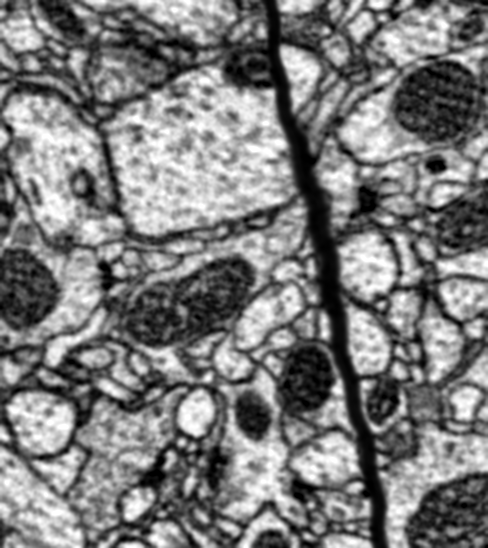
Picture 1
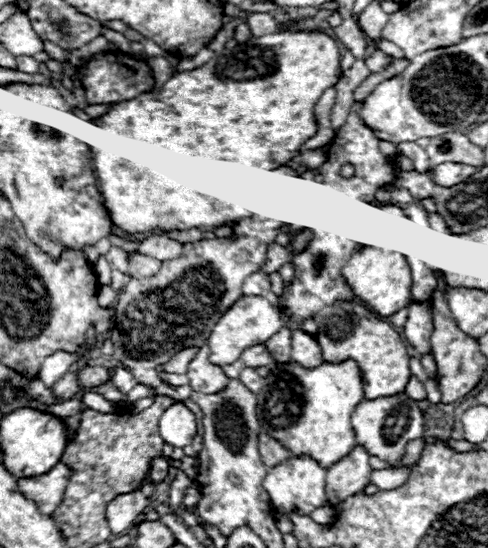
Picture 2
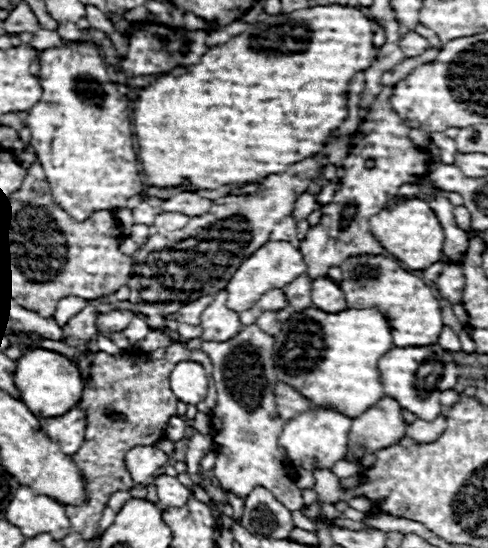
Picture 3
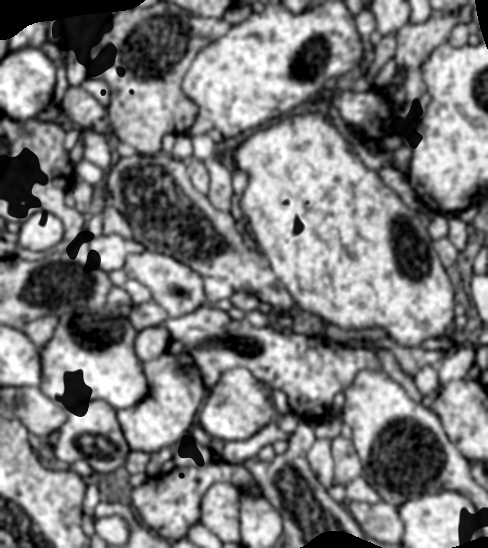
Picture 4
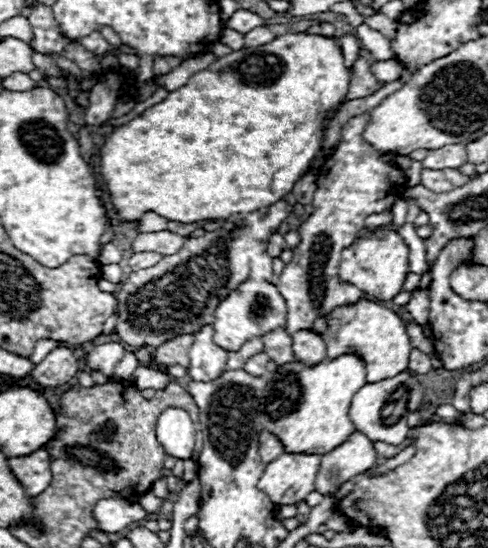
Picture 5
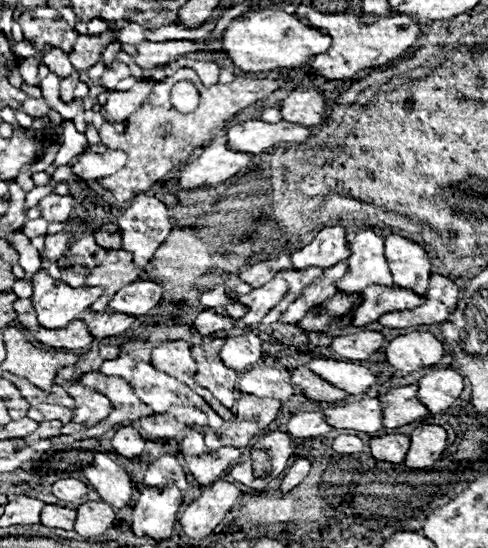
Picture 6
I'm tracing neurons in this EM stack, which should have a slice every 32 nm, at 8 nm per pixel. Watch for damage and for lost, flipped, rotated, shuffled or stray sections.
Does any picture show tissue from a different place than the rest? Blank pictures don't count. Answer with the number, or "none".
6

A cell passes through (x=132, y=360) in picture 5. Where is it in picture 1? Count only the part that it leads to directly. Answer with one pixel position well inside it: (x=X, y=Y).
(x=139, y=363)

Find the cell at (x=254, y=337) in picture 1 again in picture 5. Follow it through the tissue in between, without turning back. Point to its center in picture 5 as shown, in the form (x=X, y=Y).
(x=259, y=306)

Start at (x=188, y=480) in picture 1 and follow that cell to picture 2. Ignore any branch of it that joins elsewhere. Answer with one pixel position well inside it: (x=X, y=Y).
(x=181, y=484)

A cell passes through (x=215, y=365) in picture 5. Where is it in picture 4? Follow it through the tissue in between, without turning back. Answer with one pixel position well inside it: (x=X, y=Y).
(x=108, y=252)

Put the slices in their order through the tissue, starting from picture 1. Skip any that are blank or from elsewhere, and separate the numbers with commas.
1, 2, 3, 4, 5

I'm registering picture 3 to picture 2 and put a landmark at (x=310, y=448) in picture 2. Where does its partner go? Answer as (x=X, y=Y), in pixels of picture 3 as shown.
(x=335, y=394)

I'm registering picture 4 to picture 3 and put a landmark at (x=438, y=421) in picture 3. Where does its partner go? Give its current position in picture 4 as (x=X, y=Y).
(x=59, y=463)

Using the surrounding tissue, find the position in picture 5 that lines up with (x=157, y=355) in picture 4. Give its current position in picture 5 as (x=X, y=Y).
(x=322, y=339)

